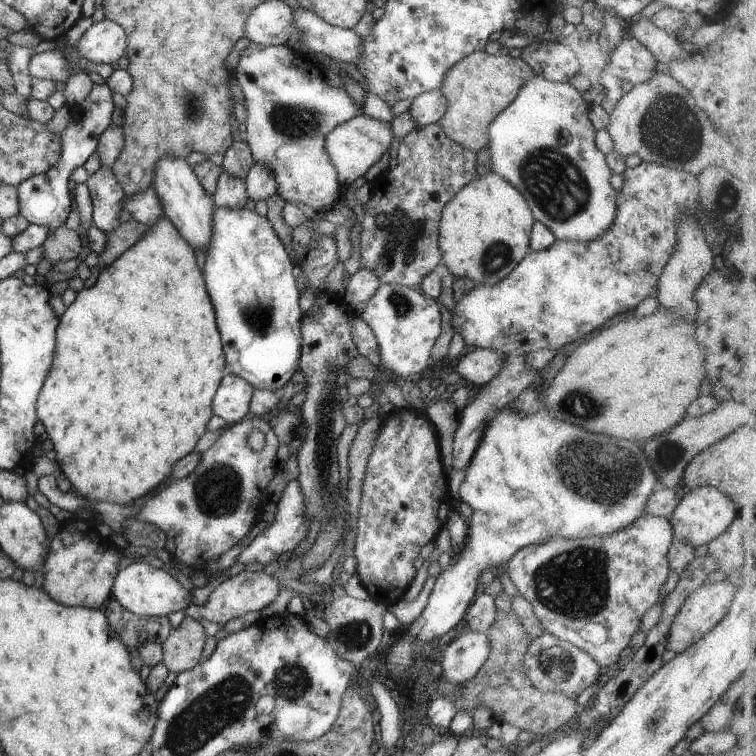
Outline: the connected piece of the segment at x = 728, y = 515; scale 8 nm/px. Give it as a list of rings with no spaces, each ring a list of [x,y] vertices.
[[[699,486],[699,488],[690,489],[679,500],[668,519],[673,533],[672,540],[687,543],[691,548],[707,545],[719,534],[722,534],[737,516],[741,515],[737,509],[737,501],[738,499],[729,498],[711,486]]]

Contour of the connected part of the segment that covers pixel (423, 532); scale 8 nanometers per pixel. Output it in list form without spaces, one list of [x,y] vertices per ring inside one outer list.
[[[416,405],[410,409],[393,406],[381,419],[377,440],[365,462],[352,555],[357,560],[355,574],[362,587],[376,604],[386,607],[402,599],[406,588],[416,575],[413,561],[417,558],[420,547],[432,541],[439,528],[444,527],[447,510],[453,506],[453,502],[446,488],[446,471],[439,462],[434,427],[421,408]]]

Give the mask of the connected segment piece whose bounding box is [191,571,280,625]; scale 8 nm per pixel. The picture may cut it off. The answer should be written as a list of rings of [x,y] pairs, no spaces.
[[[242,571],[235,576],[227,577],[221,584],[213,588],[213,591],[202,606],[192,609],[193,617],[202,623],[215,623],[223,625],[231,619],[239,618],[247,612],[259,612],[266,607],[279,593],[278,582],[273,576],[267,576],[261,572]]]

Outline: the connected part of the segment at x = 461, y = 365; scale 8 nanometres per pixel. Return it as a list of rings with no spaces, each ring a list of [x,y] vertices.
[[[477,347],[459,358],[455,370],[471,386],[479,387],[498,374],[505,354],[491,348]]]

